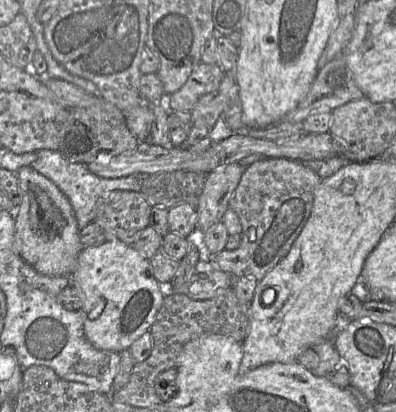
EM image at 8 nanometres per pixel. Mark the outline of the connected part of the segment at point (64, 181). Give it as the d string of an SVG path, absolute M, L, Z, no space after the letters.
M39 150L37 159L31 167L38 173L51 180L68 198L78 223L79 230L82 230L88 223L94 220L95 206L99 198L111 191L135 191L140 192L142 177L144 174L134 174L120 178L102 178L93 174L85 164L68 161L58 150Z

